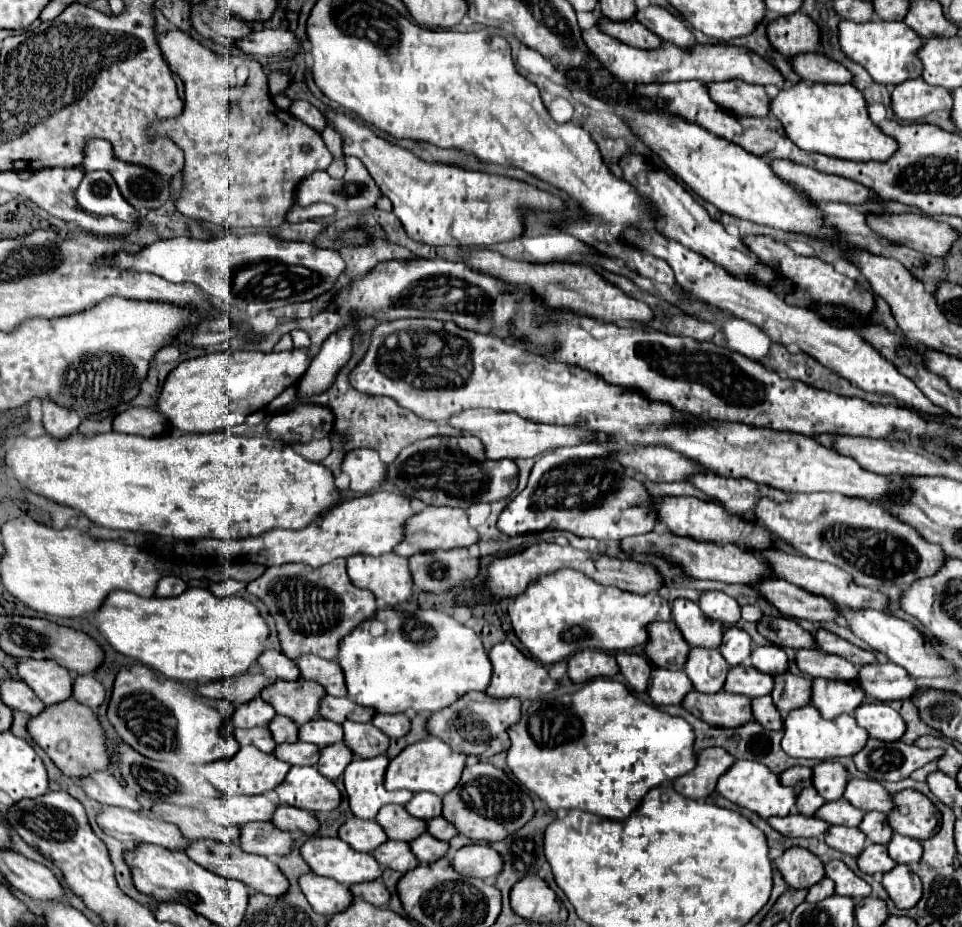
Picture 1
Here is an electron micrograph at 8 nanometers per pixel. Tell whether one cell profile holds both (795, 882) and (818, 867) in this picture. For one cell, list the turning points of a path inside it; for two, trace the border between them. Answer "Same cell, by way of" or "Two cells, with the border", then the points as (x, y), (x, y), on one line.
Same cell, by way of (813, 877)

